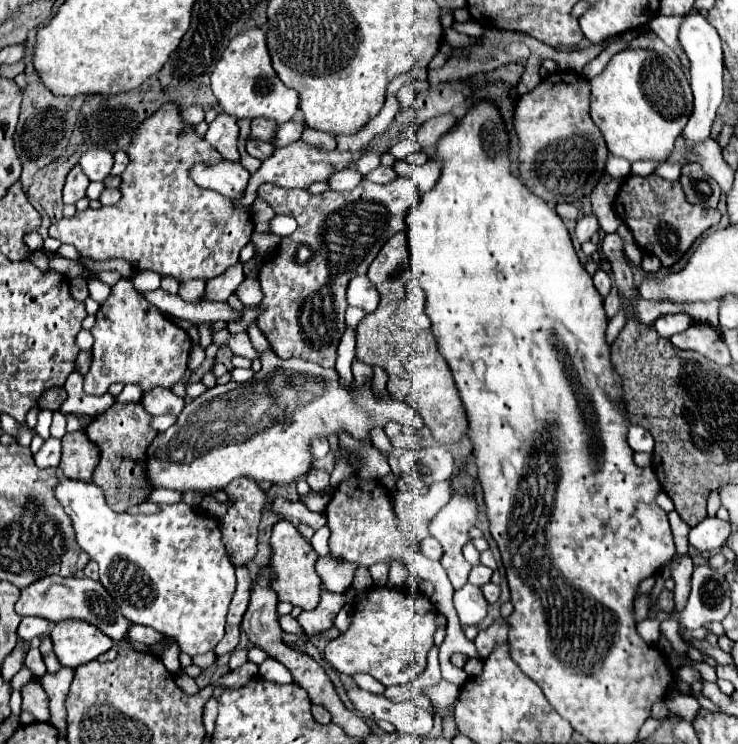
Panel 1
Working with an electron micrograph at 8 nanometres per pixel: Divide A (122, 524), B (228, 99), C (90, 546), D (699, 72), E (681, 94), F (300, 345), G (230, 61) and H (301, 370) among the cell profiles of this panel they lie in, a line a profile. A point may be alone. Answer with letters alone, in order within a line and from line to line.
A C
B G
D
E
F
H

